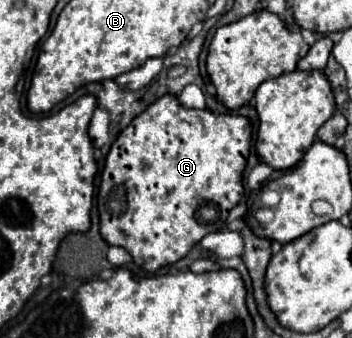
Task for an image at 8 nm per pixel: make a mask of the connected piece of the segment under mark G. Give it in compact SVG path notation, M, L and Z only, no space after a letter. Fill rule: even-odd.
M164 95L148 105L114 141L106 155L100 191L106 197L114 185L126 185L128 209L126 213L100 213L100 235L110 245L124 247L132 259L146 271L154 273L160 267L172 265L208 233L224 227L228 211L244 197L244 169L250 155L252 123L242 115L214 113L210 109L186 109L178 97ZM202 203L216 203L220 217L216 223L202 223L196 219L196 209Z

